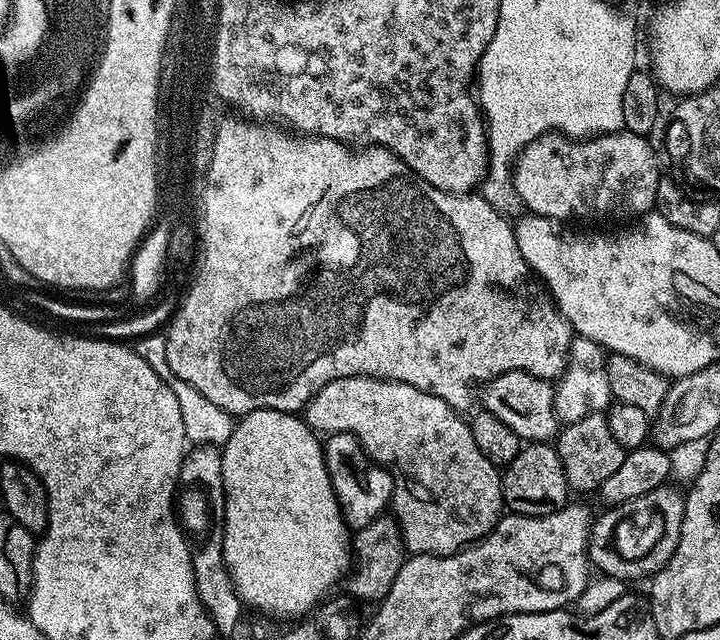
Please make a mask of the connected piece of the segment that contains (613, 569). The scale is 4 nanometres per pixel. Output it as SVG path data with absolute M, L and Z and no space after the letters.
M665 486L663 488L656 488L650 494L646 494L644 499L635 501L634 508L637 508L637 513L644 514L649 510L655 510L659 517L664 520L664 529L662 530L661 537L658 538L657 545L645 557L638 558L637 560L627 560L622 554L616 552L613 544L615 526L622 519L621 513L616 513L619 512L616 510L604 510L608 512L602 513L601 516L597 515L590 529L590 539L588 542L588 555L595 571L606 576L613 576L625 582L640 580L643 576L651 578L656 573L662 571L666 566L666 562L670 562L670 558L680 541L685 497L683 491L675 492L672 486Z

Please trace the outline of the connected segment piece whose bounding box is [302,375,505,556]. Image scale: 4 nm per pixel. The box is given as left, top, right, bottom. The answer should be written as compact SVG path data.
M375 375L366 376L351 376L350 378L338 378L334 382L330 382L326 386L322 386L322 390L318 390L318 394L314 394L312 401L305 406L302 418L307 422L308 427L312 429L313 432L317 434L331 434L333 432L352 432L357 438L361 446L364 447L364 451L367 452L368 457L373 460L373 462L391 470L394 473L394 487L392 489L392 503L390 505L390 512L393 517L395 517L397 523L399 524L401 538L404 540L404 547L409 553L419 554L422 556L449 556L451 552L459 552L462 548L467 548L469 544L474 544L478 540L484 539L489 532L495 528L496 523L500 520L502 513L505 511L504 507L504 485L502 483L502 472L497 465L490 462L490 458L486 458L486 454L482 454L482 450L478 450L478 442L474 442L474 434L470 427L469 421L467 419L463 420L461 413L457 409L451 408L446 402L442 402L442 398L438 398L434 394L426 394L422 390L418 390L414 386L409 384L403 384L397 380L383 380Z

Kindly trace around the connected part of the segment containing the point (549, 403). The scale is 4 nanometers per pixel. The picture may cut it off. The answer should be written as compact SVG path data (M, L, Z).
M507 372L483 385L480 400L483 411L502 418L522 442L552 442L557 439L562 425L556 416L555 387L549 381L528 372Z

